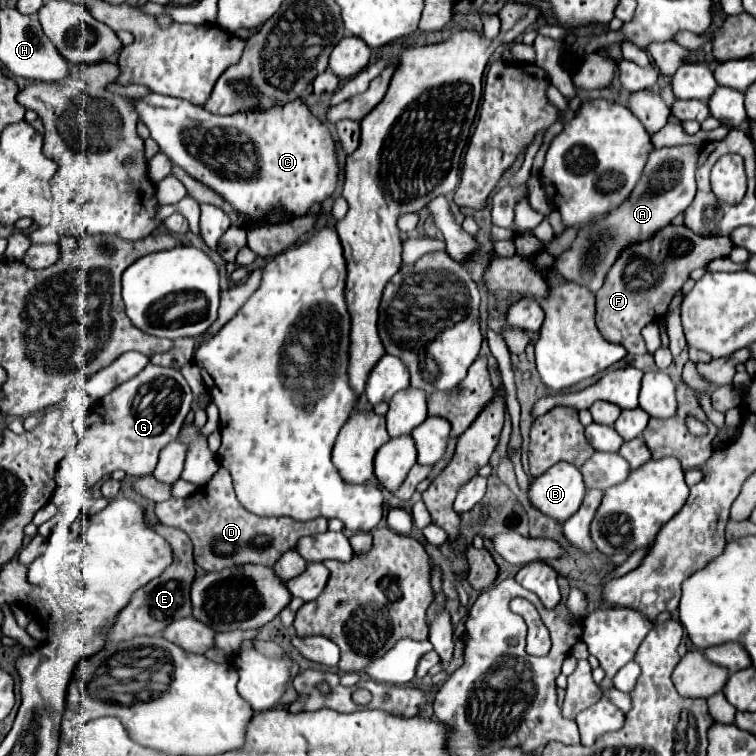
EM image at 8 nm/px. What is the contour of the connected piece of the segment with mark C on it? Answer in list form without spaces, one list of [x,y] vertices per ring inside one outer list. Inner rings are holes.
[[[162,94],[144,96],[134,104],[140,120],[150,128],[150,136],[158,142],[160,150],[172,160],[172,164],[180,166],[194,180],[202,182],[226,200],[246,220],[246,230],[254,224],[266,222],[276,212],[286,220],[302,218],[314,204],[324,202],[336,190],[340,166],[334,136],[328,124],[316,118],[302,100],[292,100],[284,106],[274,104],[268,110],[236,112],[230,116],[216,116],[206,112],[202,106]]]

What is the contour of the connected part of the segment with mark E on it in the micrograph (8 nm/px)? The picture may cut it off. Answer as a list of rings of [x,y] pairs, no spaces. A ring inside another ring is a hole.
[[[150,524],[150,528],[160,534],[172,548],[172,564],[166,568],[166,572],[162,572],[158,578],[150,580],[148,584],[144,584],[142,588],[138,588],[130,602],[118,612],[116,622],[110,626],[108,634],[106,634],[106,642],[120,642],[120,640],[130,640],[134,636],[140,634],[160,634],[170,622],[174,620],[182,620],[192,616],[192,602],[190,602],[190,586],[194,582],[196,570],[194,570],[194,560],[192,560],[192,542],[190,538],[178,530],[178,528],[170,528],[164,524]]]

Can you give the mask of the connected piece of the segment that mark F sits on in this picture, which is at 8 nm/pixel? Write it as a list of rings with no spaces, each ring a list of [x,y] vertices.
[[[674,224],[656,232],[652,240],[626,248],[608,272],[604,286],[596,292],[596,326],[600,334],[608,342],[622,344],[630,356],[648,354],[640,330],[666,314],[674,292],[682,288],[692,270],[706,268],[714,258],[728,256],[732,248],[726,236],[698,236],[690,228]]]

